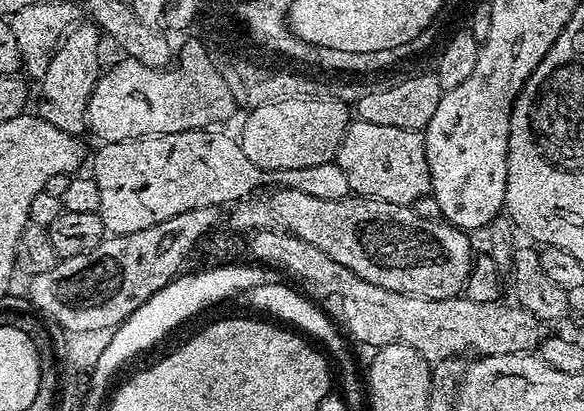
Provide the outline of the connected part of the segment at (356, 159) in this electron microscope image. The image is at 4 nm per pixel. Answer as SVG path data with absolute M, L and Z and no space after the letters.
M357 118L349 122L340 136L334 161L346 177L348 191L358 195L412 205L423 191L425 194L429 190L424 136L418 131L376 125Z

